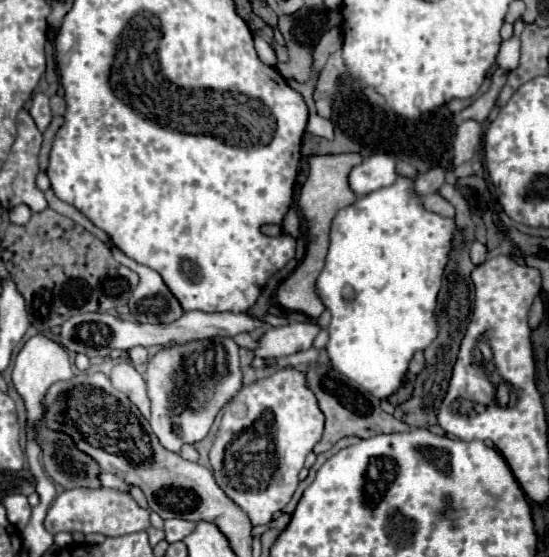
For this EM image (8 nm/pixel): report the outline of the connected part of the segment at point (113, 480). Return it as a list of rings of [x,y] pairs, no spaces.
[[[101,473],[101,475],[99,475],[99,479],[101,479],[101,483],[103,483],[105,487],[109,487],[109,489],[117,489],[117,491],[125,491],[125,493],[129,493],[129,491],[131,491],[131,487],[129,487],[123,479],[119,479],[117,475]]]

